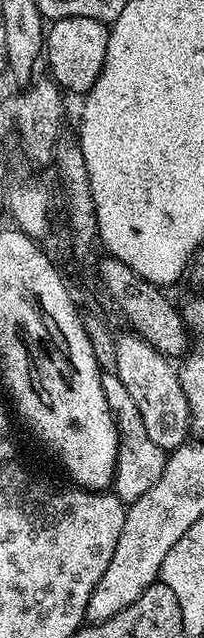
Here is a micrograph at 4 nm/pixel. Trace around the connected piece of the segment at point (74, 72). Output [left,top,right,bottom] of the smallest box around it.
[44,17,110,96]

